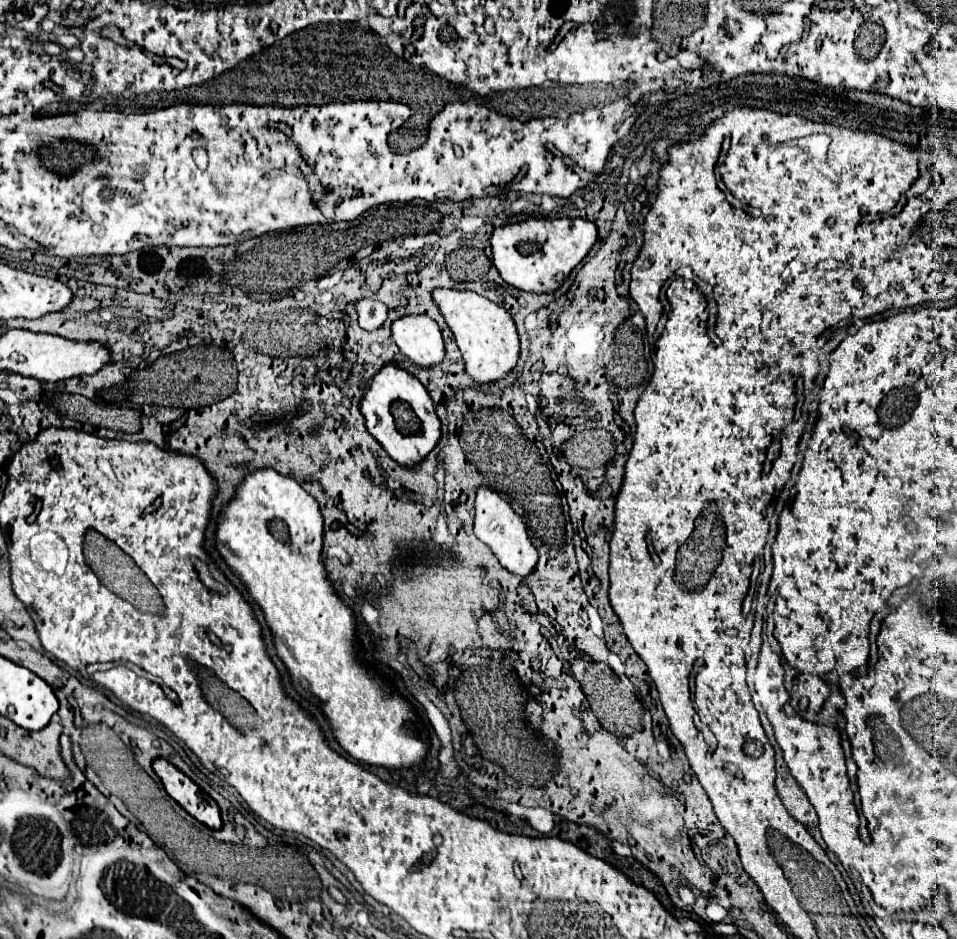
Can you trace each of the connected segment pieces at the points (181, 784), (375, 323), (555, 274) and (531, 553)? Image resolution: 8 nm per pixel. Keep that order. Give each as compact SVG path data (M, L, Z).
M156 759L152 763L154 773L160 777L166 793L184 809L188 811L194 819L204 823L210 829L220 829L222 819L220 819L220 809L216 801L212 801L192 779L188 779L178 767L174 767L166 759Z
M358 299L354 309L358 313L358 325L366 331L378 329L386 321L386 313L388 313L388 307L384 303L372 299Z
M526 219L494 227L490 235L492 263L508 285L530 293L550 293L586 257L596 235L596 225L586 219Z
M482 485L476 489L474 531L476 531L476 537L492 549L492 553L498 557L498 561L504 569L508 569L510 573L514 573L518 577L528 577L534 571L534 567L538 563L538 549L532 543L532 537L528 533L528 525L524 523L524 517L520 517L514 511L510 499L502 497L492 487Z

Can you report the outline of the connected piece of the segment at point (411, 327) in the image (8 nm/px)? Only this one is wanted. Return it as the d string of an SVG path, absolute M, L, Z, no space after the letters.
M404 315L392 323L392 339L400 351L420 367L436 365L444 359L444 341L436 321L426 315Z

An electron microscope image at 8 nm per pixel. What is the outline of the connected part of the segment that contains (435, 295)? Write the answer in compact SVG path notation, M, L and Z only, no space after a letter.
M432 289L432 301L438 305L448 329L454 333L454 341L466 361L466 371L474 381L490 383L502 379L510 373L510 369L516 367L520 341L516 325L504 307L474 291L456 289Z

